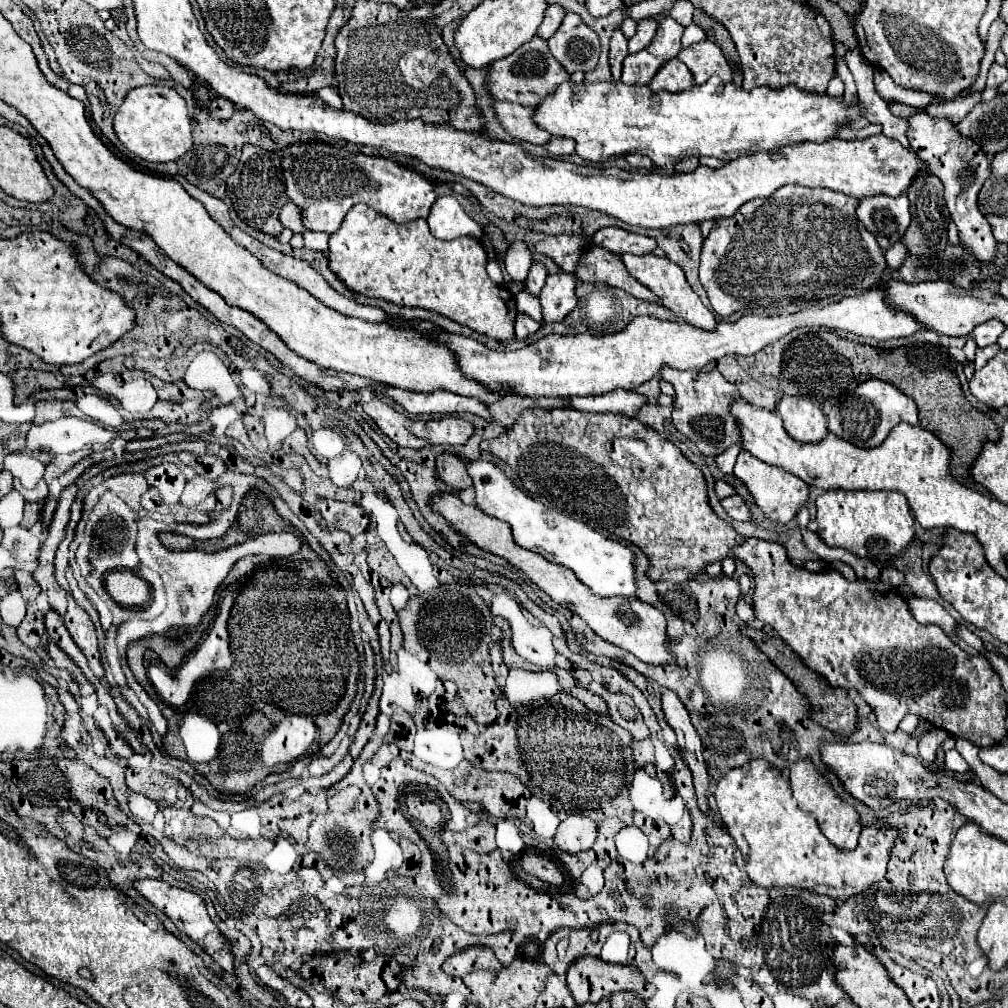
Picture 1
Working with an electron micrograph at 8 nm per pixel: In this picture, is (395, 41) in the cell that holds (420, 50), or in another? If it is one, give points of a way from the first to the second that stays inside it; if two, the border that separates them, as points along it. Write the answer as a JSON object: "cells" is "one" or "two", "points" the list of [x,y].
{"cells":"one","points":[[407,48]]}

